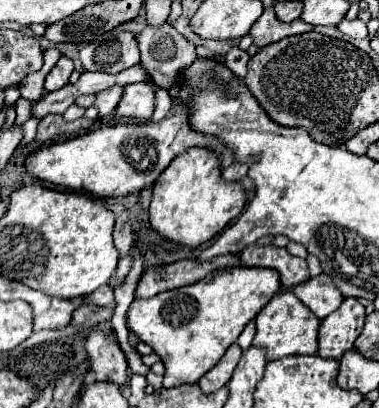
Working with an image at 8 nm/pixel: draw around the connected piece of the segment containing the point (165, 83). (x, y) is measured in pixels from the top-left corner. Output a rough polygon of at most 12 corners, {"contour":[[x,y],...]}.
{"contour":[[171,25],[137,37],[155,85],[177,87],[197,59],[195,45]]}

